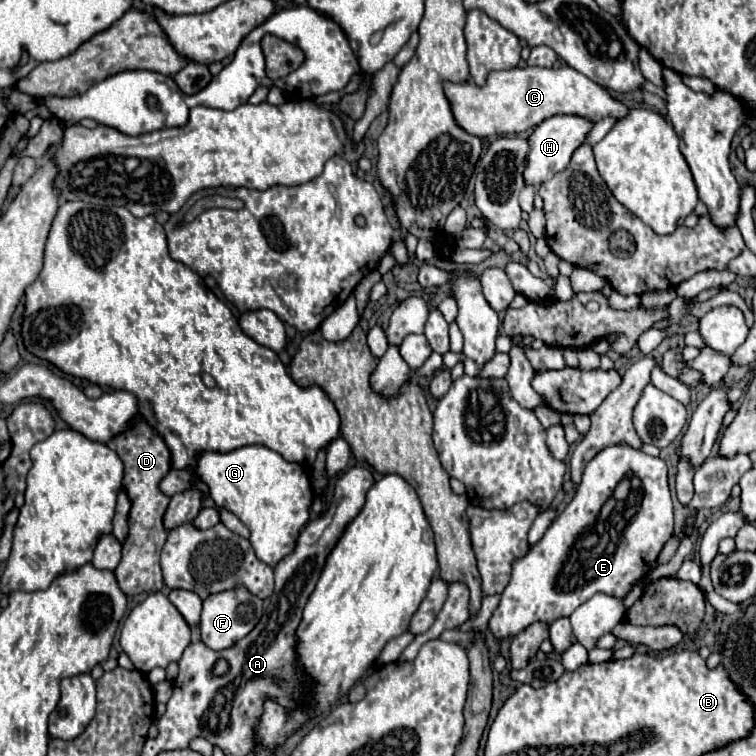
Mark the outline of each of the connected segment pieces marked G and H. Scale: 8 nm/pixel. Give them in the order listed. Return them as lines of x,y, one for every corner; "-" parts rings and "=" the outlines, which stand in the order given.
251,444
231,452
201,452
193,470
209,486
215,506
231,510
249,528
249,542
261,562
273,566
281,556
293,552
313,500
310,475
301,464
287,462
267,446
=
553,116
549,120
543,120
527,138
529,142
529,154
525,160
525,172
523,172
523,182
525,186
535,186
545,180
551,180
557,172
561,172
569,160
571,154
583,144
587,132
591,130
591,122
579,116

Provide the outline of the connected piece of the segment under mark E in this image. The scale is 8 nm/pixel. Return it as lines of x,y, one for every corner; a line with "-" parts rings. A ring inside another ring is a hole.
609,446
601,450
583,472
583,480
569,506
553,520
539,544
531,546
529,554
515,560
513,574
507,588
501,594
501,602
491,616
489,628
497,638
515,636
525,630
533,620
545,620
551,624
561,616
571,616
571,612
581,606
595,592
605,592
613,596
627,596
631,584
639,580
647,566
649,570
657,564
657,556
665,542
673,536
673,502
667,482
667,464
661,458
653,458
631,446
-
619,484
627,486
627,496
617,496

